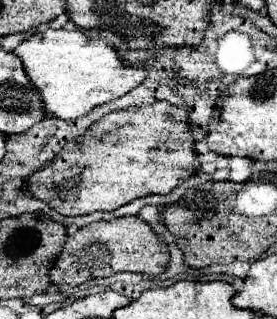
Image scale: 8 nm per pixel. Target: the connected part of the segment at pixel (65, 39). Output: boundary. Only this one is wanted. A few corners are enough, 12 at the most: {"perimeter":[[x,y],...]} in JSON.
{"perimeter":[[45,27],[17,47],[47,113],[77,119],[147,77],[111,41]]}

